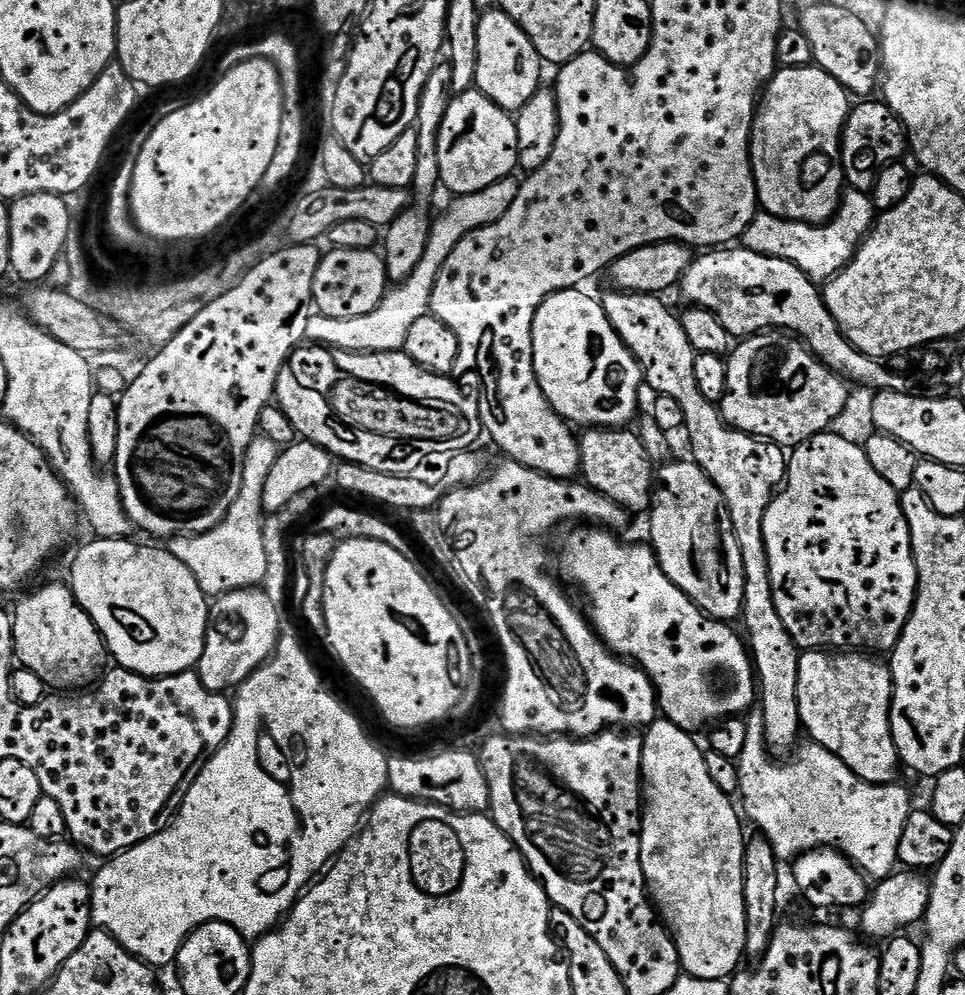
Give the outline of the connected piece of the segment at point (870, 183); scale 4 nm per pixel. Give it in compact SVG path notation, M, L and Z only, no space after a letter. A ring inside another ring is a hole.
M868 98L851 109L848 120L844 123L844 134L840 138L840 161L844 163L844 179L849 189L857 192L871 193L880 171L887 164L892 164L903 152L909 151L908 134L904 130L904 124L888 109L888 105L876 98Z

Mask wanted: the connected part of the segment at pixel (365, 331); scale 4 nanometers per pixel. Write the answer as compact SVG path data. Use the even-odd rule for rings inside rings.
M510 175L494 182L494 186L486 186L486 190L455 197L451 201L453 204L440 217L432 220L430 238L426 242L425 252L422 253L422 262L418 262L414 274L410 274L385 292L380 305L370 310L370 314L362 314L358 318L330 318L314 314L308 320L307 339L317 345L342 352L401 351L406 342L406 334L410 334L410 326L414 326L418 318L429 315L434 282L438 282L438 274L446 258L454 254L454 246L458 246L458 242L462 242L466 234L498 222L498 218L502 218L502 214L506 214L506 210L514 206L514 198L518 198L521 185L521 181L516 179L515 175Z

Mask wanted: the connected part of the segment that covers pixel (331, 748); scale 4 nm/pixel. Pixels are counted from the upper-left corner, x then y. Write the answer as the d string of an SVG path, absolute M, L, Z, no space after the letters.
M281 635L274 653L252 676L246 678L234 692L234 715L232 729L226 742L206 762L202 774L190 786L190 794L182 802L178 814L154 838L142 842L125 852L111 857L90 880L92 890L92 923L101 932L108 932L130 954L153 969L161 970L169 964L175 965L176 956L186 942L186 938L198 926L210 922L226 922L238 930L245 940L255 942L267 932L272 931L292 910L292 905L300 899L302 893L331 865L332 861L343 852L344 847L361 831L370 809L388 788L387 755L380 753L380 748L364 733L362 725L356 721L352 712L347 712L330 693L324 689L316 668L310 657L304 653L300 640L296 636Z

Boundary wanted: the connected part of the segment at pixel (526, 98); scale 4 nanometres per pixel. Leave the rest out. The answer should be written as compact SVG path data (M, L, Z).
M488 10L478 22L478 66L475 87L480 89L490 102L502 106L502 110L513 114L519 112L542 87L540 81L542 61L534 42L526 38L526 30L510 18L510 14L499 10Z

